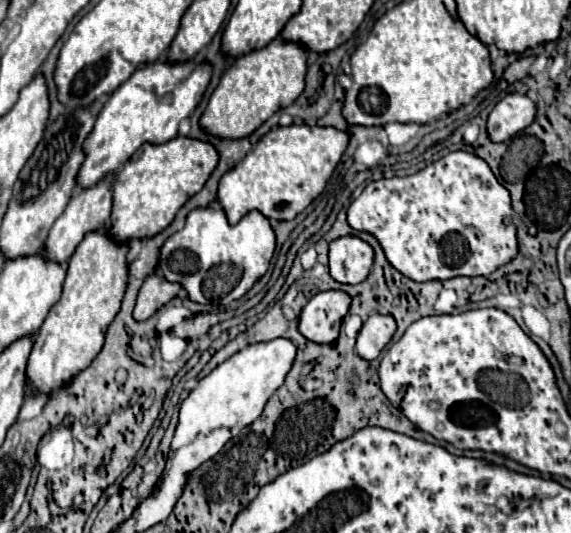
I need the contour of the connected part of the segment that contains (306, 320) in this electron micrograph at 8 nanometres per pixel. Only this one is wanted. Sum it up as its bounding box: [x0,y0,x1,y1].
[299,290,351,344]

